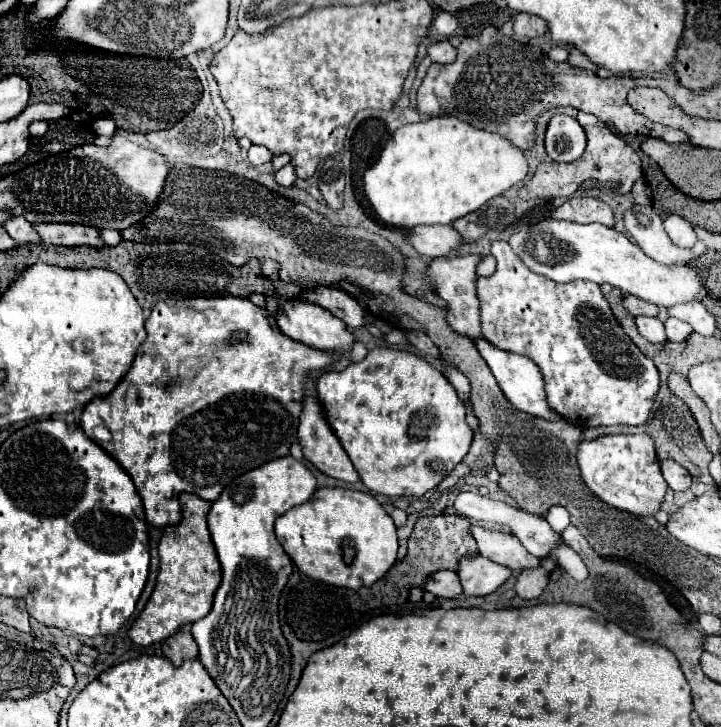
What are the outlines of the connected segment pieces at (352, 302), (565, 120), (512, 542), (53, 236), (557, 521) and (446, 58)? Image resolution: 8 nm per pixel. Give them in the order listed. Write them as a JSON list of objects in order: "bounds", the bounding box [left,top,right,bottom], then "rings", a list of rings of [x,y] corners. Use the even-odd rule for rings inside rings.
[{"bounds":[300,288,368,330],"rings":[[[314,288],[314,290],[302,292],[300,296],[308,302],[316,302],[322,308],[330,310],[336,318],[346,322],[348,328],[354,328],[354,330],[366,328],[368,310],[356,298],[352,298],[348,292],[340,288]]]},{"bounds":[546,114,586,162],"rings":[[[556,114],[546,130],[546,152],[554,162],[572,162],[586,148],[586,134],[582,126],[566,116]]]},{"bounds":[470,524,538,572],"rings":[[[472,524],[470,534],[478,544],[478,552],[494,562],[500,562],[508,566],[514,572],[534,568],[538,566],[538,558],[526,552],[526,548],[520,544],[520,540],[514,534],[508,532],[494,532],[482,526]]]},{"bounds":[34,224,102,248],"rings":[[[34,224],[34,230],[40,234],[42,244],[48,246],[94,246],[102,248],[98,230],[82,224]]]},{"bounds":[544,506,570,532],"rings":[[[552,506],[544,518],[548,520],[548,524],[550,524],[556,532],[562,532],[562,530],[570,524],[570,516],[568,516],[568,512],[566,512],[562,506]]]},{"bounds":[428,40,454,62],"rings":[[[448,40],[428,46],[428,58],[432,62],[450,62],[454,58],[454,46]]]}]

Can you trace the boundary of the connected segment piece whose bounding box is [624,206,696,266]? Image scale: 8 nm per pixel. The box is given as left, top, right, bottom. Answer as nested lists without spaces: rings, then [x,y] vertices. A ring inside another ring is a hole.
[[[636,206],[624,214],[626,230],[632,234],[636,244],[656,262],[664,266],[690,264],[696,260],[692,250],[678,248],[672,244],[668,234],[664,232],[660,216],[652,210],[652,206]]]

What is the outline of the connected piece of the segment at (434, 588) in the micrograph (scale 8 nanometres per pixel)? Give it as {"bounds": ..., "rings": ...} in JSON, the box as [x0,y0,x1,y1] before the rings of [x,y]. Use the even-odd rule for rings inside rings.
{"bounds":[424,570,460,598],"rings":[[[442,570],[442,572],[434,572],[432,576],[424,580],[424,590],[432,592],[434,596],[456,598],[460,594],[460,582],[458,582],[456,572]]]}

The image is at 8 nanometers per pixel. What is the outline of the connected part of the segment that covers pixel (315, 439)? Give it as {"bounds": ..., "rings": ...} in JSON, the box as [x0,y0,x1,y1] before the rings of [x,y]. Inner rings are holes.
{"bounds":[298,382,358,484],"rings":[[[312,382],[308,384],[308,390],[306,390],[304,412],[300,416],[300,426],[298,426],[298,440],[302,444],[304,458],[310,464],[314,464],[322,474],[332,476],[332,478],[342,480],[342,482],[350,482],[350,484],[354,484],[358,480],[358,472],[354,470],[350,458],[346,456],[340,442],[336,440],[336,434],[330,430],[330,424],[324,420],[324,414],[320,412],[320,406],[316,406],[316,398],[314,398],[314,392],[312,392]]]}

